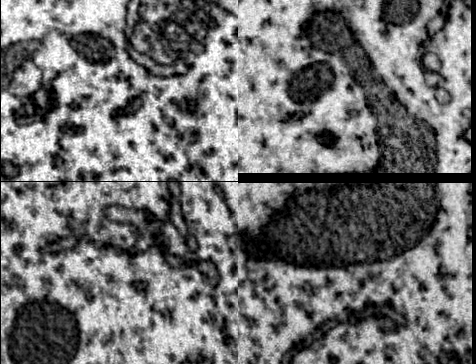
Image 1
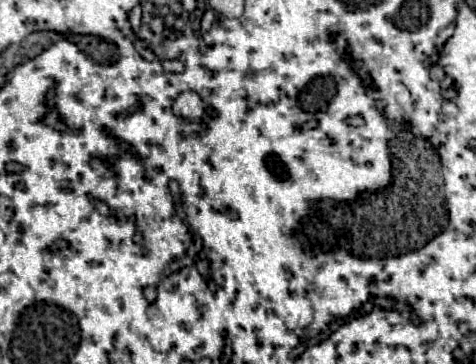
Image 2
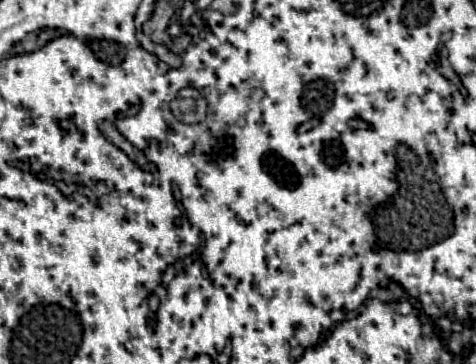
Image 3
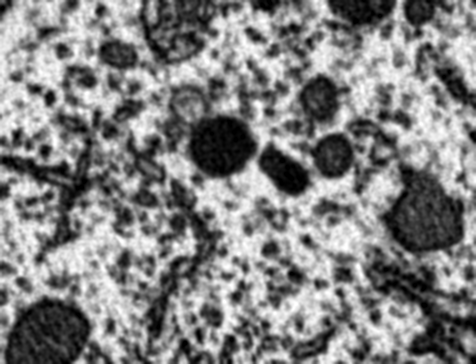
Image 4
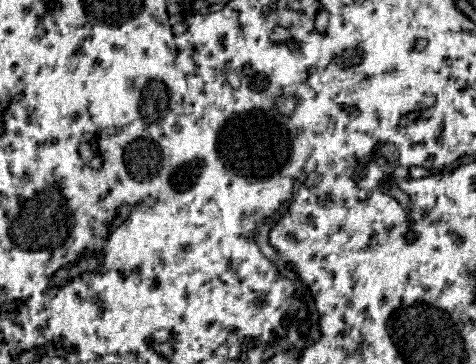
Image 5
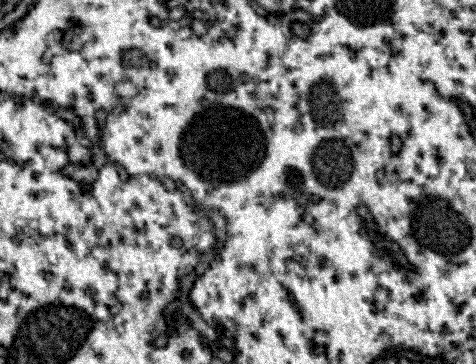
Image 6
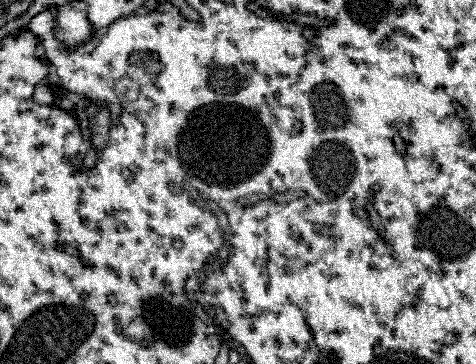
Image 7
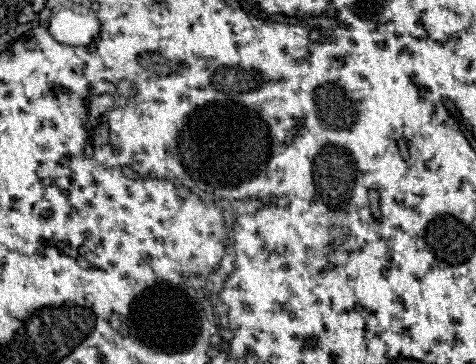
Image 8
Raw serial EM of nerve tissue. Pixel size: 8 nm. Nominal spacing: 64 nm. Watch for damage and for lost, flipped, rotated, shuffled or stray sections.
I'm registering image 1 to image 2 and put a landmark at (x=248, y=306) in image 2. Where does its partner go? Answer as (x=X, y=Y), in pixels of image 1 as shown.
(x=243, y=307)

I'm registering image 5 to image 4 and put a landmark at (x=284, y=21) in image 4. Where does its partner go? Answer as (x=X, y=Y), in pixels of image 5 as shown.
(x=191, y=21)

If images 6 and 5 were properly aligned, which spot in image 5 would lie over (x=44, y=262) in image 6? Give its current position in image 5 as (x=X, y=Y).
(x=431, y=262)

